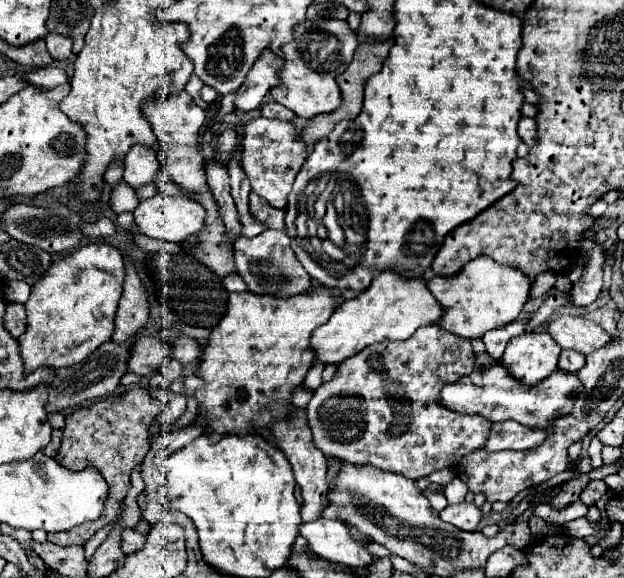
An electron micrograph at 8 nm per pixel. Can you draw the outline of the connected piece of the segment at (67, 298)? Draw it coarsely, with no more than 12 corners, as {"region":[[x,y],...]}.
{"region":[[91,242],[25,302],[25,374],[111,340],[123,256]]}

